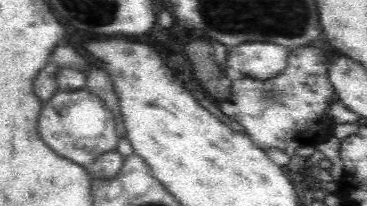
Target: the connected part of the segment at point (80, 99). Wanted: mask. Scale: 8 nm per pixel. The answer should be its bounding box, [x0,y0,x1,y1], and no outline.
[37,89,119,167]

